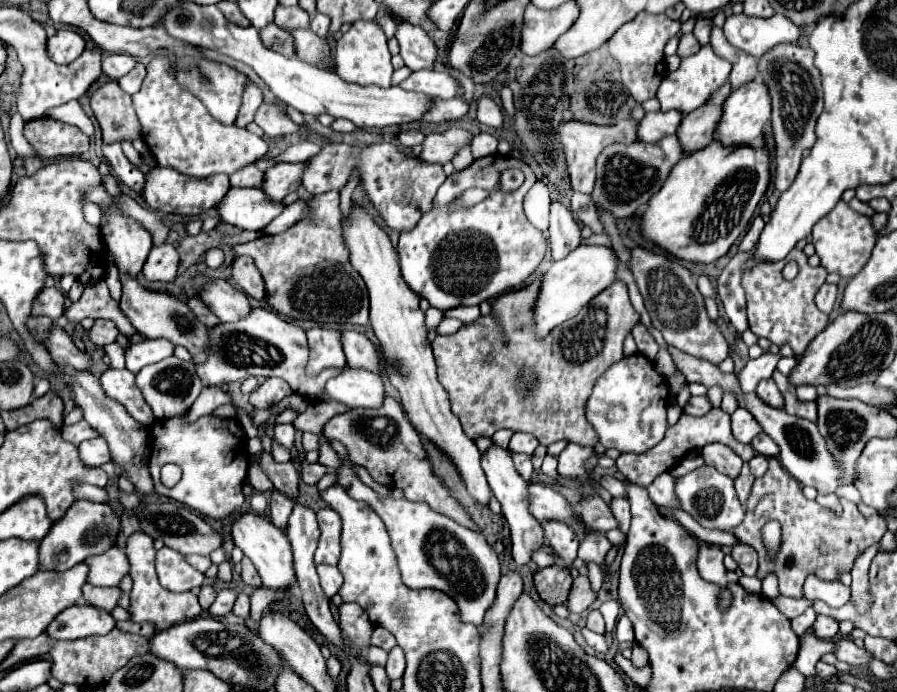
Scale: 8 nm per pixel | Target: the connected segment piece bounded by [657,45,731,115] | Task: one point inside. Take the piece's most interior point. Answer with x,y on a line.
700,75

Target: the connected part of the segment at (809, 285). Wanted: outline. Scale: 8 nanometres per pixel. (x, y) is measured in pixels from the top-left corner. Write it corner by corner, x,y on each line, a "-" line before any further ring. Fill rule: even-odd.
793,249
787,259
781,263
761,263
753,271
743,275
743,289
745,289
745,299
747,299
747,317
749,317
749,329
757,337
765,337
775,345
789,343
795,351
797,357
801,357
807,349
807,345
813,341
813,337
825,329
829,317
817,309
813,297
817,289
825,283
827,271
819,267
811,267
807,263
807,255
799,249
-
789,261
799,263
799,275
793,281
785,281
781,271

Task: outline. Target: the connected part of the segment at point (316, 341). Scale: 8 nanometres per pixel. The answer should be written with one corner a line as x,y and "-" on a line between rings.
309,329
309,375
317,375
317,371
323,371
327,367
343,367
345,365
345,353
341,343
341,331
333,329

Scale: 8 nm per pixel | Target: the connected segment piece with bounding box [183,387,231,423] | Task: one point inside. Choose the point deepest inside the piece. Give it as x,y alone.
211,397

